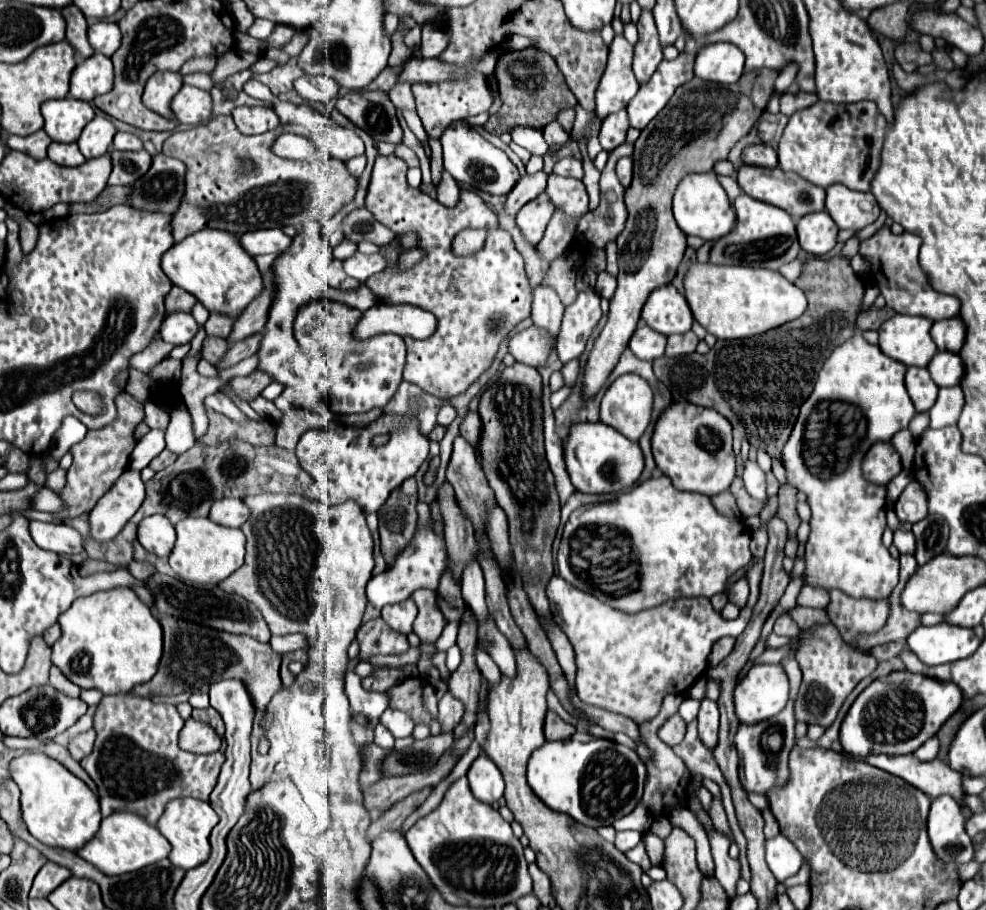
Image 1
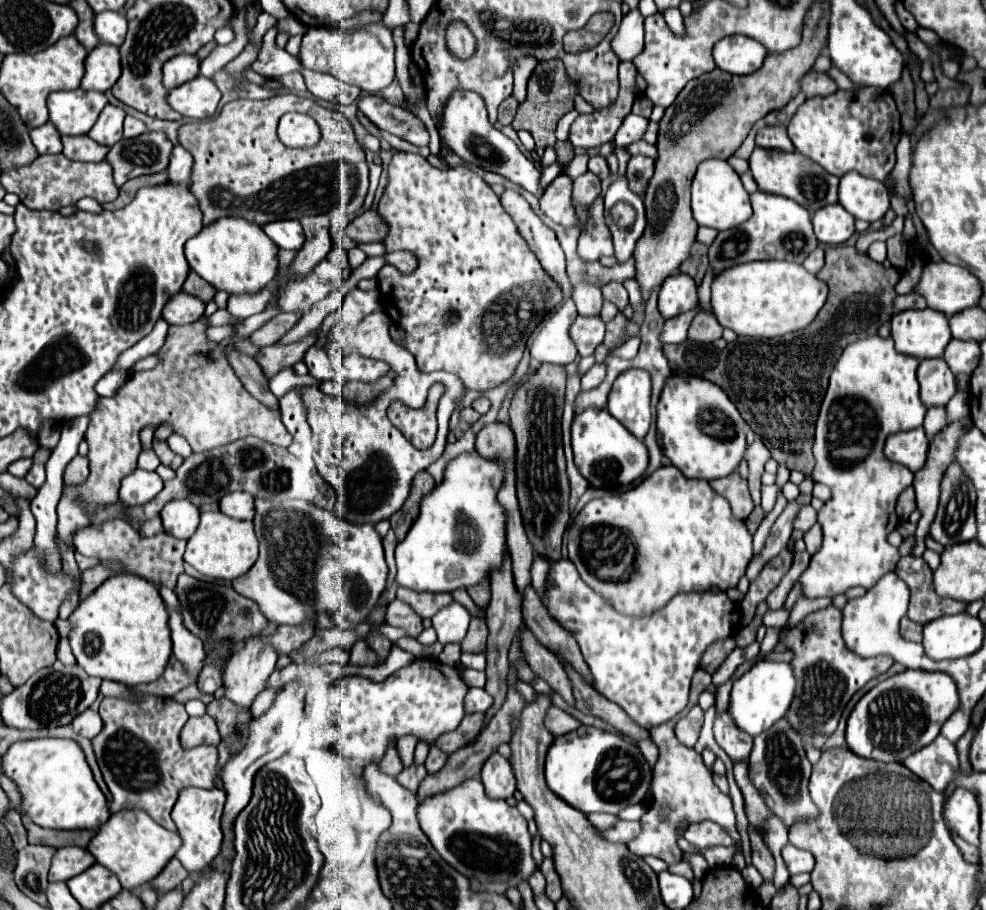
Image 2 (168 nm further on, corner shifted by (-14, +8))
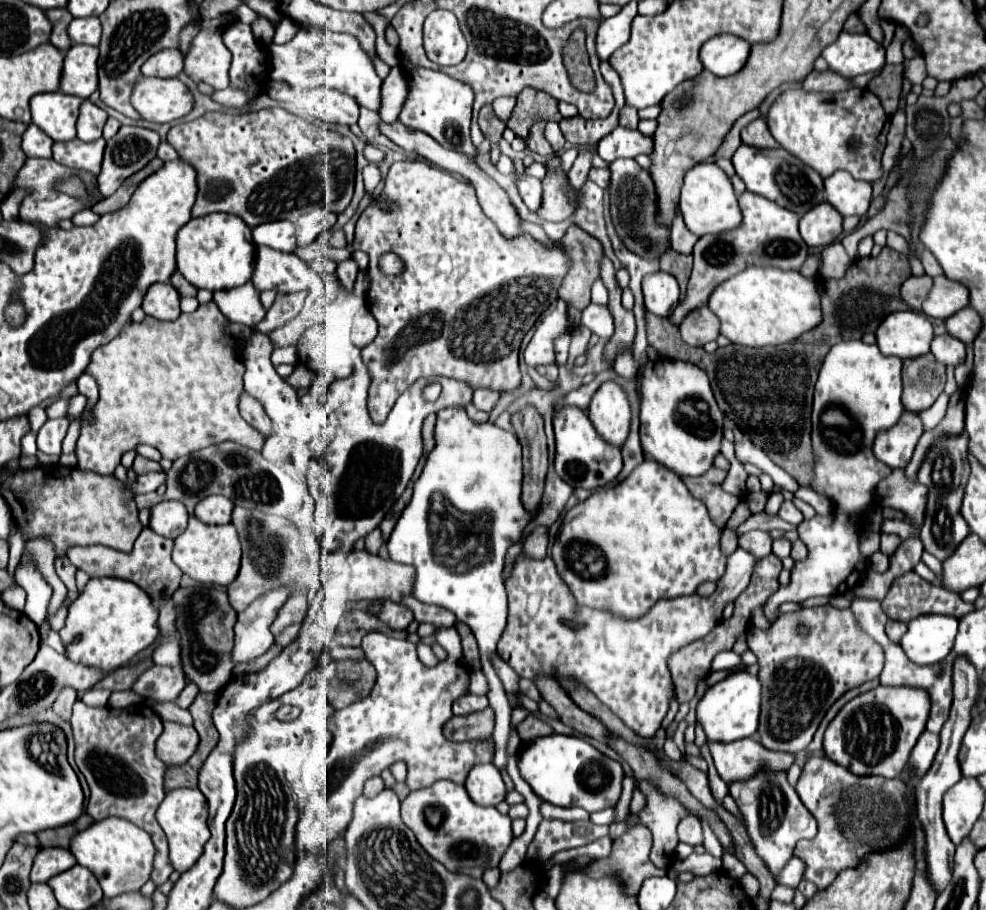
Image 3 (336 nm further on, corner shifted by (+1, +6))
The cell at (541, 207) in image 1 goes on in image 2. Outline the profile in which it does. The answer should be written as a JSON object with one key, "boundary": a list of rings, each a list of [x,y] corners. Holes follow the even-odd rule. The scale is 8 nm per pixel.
{"boundary":[[[562,173],[558,175],[540,197],[542,211],[554,221],[564,227],[576,225],[576,213],[572,205],[572,181]]]}

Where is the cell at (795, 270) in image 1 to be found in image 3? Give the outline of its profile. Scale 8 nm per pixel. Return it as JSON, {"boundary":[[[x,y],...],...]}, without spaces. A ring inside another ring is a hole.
{"boundary":[[[813,253],[813,255],[809,255],[809,257],[805,259],[805,263],[801,265],[799,273],[805,275],[805,277],[813,277],[817,271],[819,271],[819,255]]]}

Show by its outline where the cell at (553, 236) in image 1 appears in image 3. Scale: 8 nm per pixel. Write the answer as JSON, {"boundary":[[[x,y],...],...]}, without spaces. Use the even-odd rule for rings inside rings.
{"boundary":[[[581,149],[581,151],[579,151],[579,157],[575,159],[575,163],[573,163],[573,167],[571,167],[571,171],[567,173],[569,183],[571,183],[575,189],[581,189],[581,187],[585,185],[589,167],[591,167],[591,153],[585,151],[585,149]]]}

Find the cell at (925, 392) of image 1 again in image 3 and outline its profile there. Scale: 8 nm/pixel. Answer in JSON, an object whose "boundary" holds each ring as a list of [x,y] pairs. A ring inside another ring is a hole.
{"boundary":[[[931,353],[903,361],[903,405],[907,411],[919,413],[929,409],[945,387],[945,365],[937,363]]]}

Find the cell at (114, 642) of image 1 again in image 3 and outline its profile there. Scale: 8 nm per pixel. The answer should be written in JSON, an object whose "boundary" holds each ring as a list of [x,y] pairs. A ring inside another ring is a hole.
{"boundary":[[[99,577],[99,579],[89,579],[85,589],[79,593],[79,597],[71,603],[69,615],[65,621],[65,627],[59,631],[61,641],[65,645],[65,655],[73,663],[89,665],[95,669],[101,669],[103,673],[111,673],[123,665],[127,665],[137,653],[147,649],[149,645],[155,643],[159,637],[159,627],[157,627],[157,609],[151,605],[151,599],[145,591],[141,591],[135,583],[125,581],[125,579],[115,579],[115,577]]]}

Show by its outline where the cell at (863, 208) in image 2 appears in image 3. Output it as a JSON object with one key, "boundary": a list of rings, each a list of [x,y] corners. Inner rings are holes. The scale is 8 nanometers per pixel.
{"boundary":[[[835,171],[825,179],[825,197],[843,217],[863,217],[869,211],[871,185],[855,181],[847,171]]]}

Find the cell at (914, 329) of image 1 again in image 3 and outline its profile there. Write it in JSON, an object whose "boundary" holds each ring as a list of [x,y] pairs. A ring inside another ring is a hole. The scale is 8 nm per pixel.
{"boundary":[[[897,311],[881,323],[875,335],[881,353],[907,359],[929,353],[933,325],[923,313]]]}

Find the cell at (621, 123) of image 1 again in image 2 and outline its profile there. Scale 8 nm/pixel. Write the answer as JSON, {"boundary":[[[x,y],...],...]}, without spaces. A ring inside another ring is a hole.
{"boundary":[[[630,113],[630,115],[624,119],[624,123],[620,125],[620,129],[618,129],[616,137],[614,137],[614,145],[620,147],[620,149],[626,149],[630,143],[640,141],[640,139],[644,137],[646,129],[648,129],[648,119]]]}

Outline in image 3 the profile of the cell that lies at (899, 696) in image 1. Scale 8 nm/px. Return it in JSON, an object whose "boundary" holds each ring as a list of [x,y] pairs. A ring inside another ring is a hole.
{"boundary":[[[879,685],[851,699],[829,723],[823,739],[825,755],[857,775],[899,777],[911,749],[925,731],[931,699],[925,689]]]}

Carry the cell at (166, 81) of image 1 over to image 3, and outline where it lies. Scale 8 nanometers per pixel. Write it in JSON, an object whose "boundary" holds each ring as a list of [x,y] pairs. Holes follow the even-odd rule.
{"boundary":[[[165,49],[149,57],[141,71],[145,77],[177,77],[183,71],[183,55],[179,49]]]}

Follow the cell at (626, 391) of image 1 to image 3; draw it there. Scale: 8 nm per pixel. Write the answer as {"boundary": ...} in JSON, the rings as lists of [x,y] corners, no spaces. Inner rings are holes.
{"boundary":[[[605,381],[591,399],[587,415],[599,435],[621,447],[629,435],[631,407],[625,389],[615,381]]]}

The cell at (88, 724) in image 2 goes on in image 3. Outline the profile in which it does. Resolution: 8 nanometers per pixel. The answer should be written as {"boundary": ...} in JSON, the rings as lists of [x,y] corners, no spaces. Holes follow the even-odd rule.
{"boundary":[[[65,689],[65,693],[59,695],[61,699],[57,699],[53,703],[53,711],[63,719],[69,721],[71,719],[71,711],[73,711],[73,703],[77,701],[77,693],[73,689]]]}

